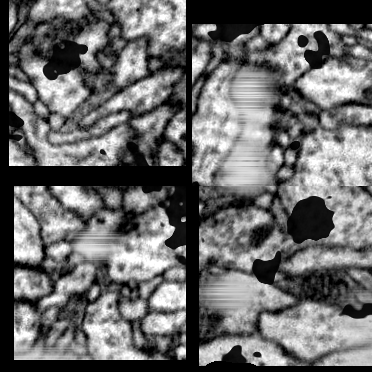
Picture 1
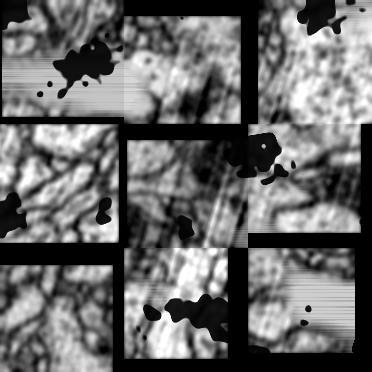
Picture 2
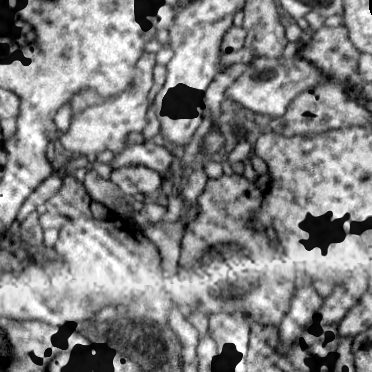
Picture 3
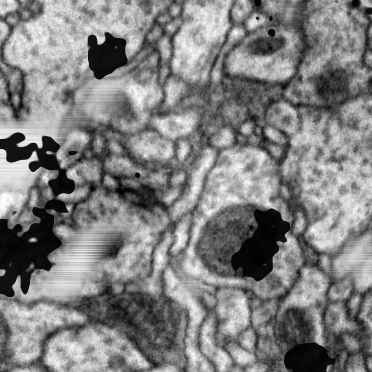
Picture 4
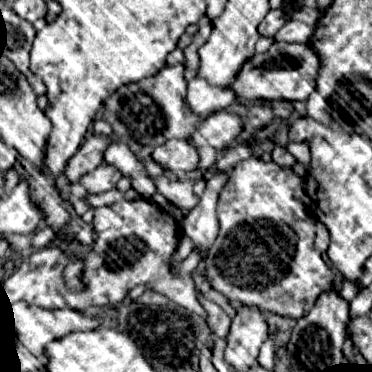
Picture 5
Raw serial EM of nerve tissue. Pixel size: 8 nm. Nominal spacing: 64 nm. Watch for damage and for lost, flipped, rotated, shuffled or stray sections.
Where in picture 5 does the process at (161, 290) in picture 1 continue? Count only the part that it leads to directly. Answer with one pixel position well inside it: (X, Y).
(222, 129)

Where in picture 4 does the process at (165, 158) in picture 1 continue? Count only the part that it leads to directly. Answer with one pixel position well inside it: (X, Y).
(356, 368)

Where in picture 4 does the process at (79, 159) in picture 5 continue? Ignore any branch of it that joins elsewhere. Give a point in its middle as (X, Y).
(77, 141)

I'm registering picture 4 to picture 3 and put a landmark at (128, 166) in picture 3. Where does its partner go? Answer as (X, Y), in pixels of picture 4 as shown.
(140, 137)

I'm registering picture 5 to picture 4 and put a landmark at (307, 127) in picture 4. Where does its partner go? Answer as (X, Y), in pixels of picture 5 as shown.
(330, 143)

